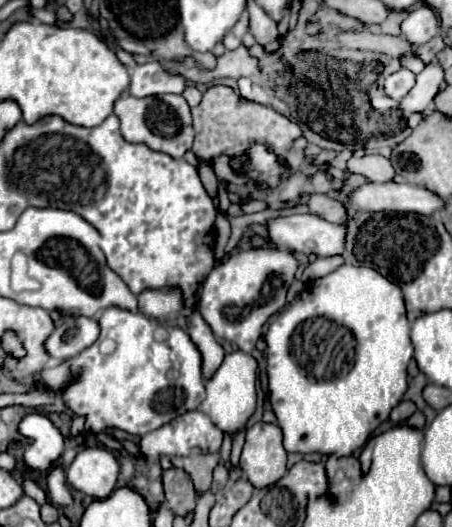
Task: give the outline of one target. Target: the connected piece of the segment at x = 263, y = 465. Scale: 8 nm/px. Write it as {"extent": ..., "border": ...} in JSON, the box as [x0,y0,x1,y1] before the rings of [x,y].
{"extent":[240,422,286,488],"border":[[[256,422],[246,430],[246,442],[240,454],[240,468],[254,488],[268,488],[286,474],[286,450],[282,446],[282,430],[276,424]]]}

